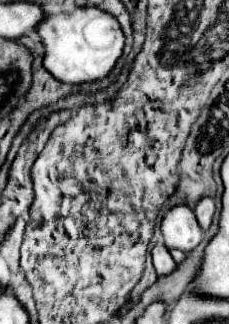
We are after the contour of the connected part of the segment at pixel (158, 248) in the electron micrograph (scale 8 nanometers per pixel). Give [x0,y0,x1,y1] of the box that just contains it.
[152,244,176,274]

